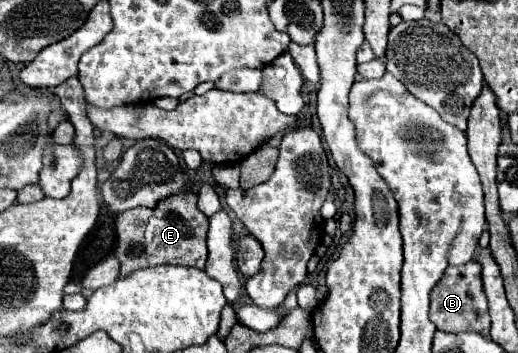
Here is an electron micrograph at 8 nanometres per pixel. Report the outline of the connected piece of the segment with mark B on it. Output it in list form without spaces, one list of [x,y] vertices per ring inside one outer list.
[[[471,260],[463,266],[451,266],[431,290],[431,322],[443,332],[489,334],[489,308],[481,282],[481,266]]]

